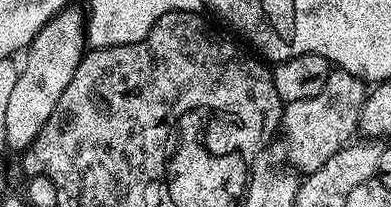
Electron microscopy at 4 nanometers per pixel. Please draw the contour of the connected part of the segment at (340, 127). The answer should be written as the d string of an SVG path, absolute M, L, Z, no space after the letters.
M333 69L327 77L327 85L323 85L323 93L307 97L307 101L284 104L283 127L291 137L289 145L293 149L293 165L303 167L302 170L307 173L323 169L323 165L327 165L327 160L335 157L339 149L354 142L361 126L366 98L367 84L364 79L347 71Z

